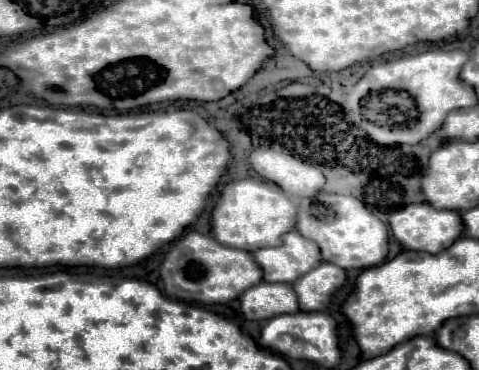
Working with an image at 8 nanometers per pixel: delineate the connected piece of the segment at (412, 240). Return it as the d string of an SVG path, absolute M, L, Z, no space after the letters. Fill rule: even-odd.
M427 202L421 204L409 204L407 208L401 208L399 212L393 212L389 218L389 228L397 242L405 250L421 250L421 252L431 252L439 254L441 250L449 248L463 232L461 224L461 214L453 210L435 210Z

